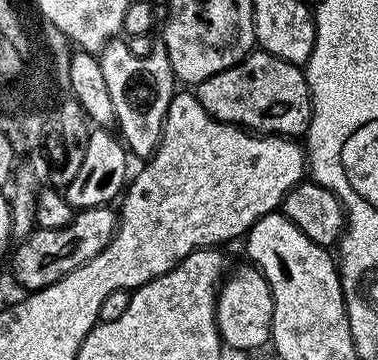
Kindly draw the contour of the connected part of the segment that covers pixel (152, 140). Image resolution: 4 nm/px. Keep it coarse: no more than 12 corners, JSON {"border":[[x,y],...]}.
{"border":[[117,37],[99,52],[121,140],[148,159],[176,78],[162,41],[128,63]]}

